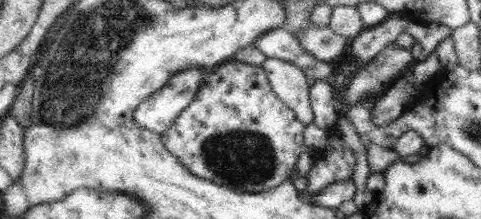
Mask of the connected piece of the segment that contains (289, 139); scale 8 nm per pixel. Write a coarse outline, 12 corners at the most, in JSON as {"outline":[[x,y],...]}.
{"outline":[[264,68],[204,74],[161,139],[192,175],[264,192],[306,126]]}

